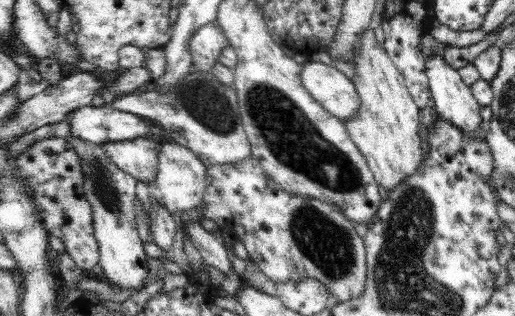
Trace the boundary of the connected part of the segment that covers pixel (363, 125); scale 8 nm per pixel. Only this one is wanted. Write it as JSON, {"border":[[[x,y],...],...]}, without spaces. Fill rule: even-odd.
{"border":[[[367,25],[354,40],[352,49],[346,56],[346,61],[353,68],[353,76],[350,81],[353,83],[354,92],[358,96],[358,107],[354,113],[342,121],[347,136],[351,138],[353,145],[359,150],[368,162],[374,178],[379,186],[385,190],[391,190],[405,175],[411,174],[418,167],[420,161],[421,141],[417,136],[417,126],[419,126],[419,109],[407,89],[404,76],[401,71],[393,64],[389,53],[385,50],[384,43],[379,43],[375,37],[375,31]]]}

